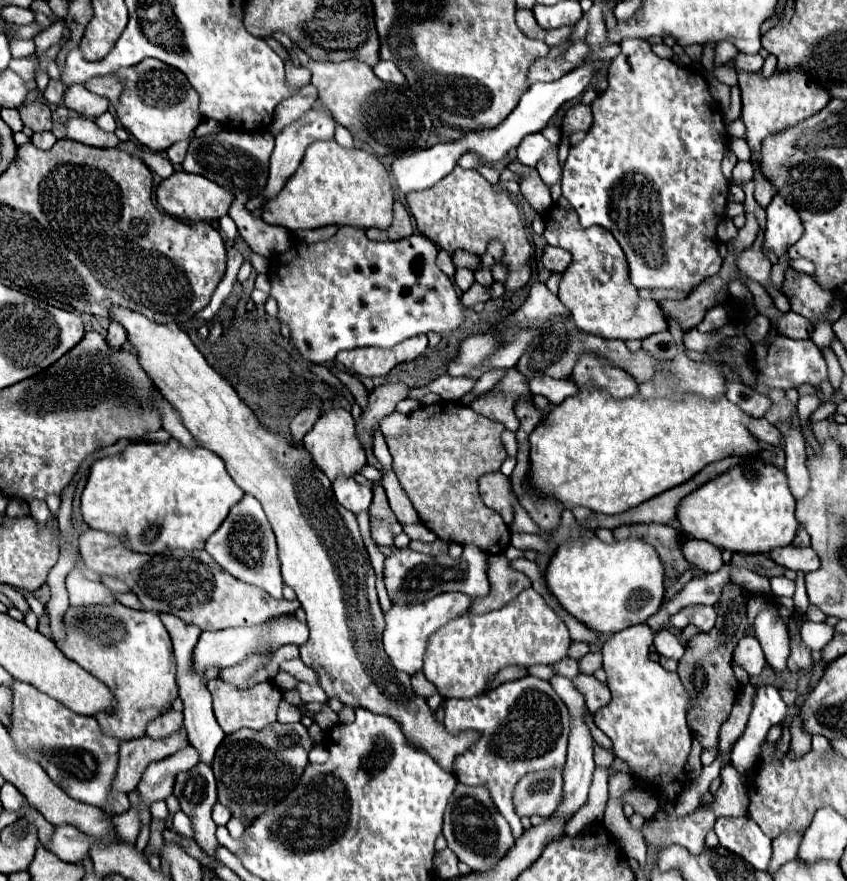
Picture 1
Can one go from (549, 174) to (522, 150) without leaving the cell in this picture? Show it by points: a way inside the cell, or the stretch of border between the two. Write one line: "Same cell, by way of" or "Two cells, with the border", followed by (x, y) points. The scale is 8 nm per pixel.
Two cells, with the border (536, 168), (536, 164), (555, 146)

